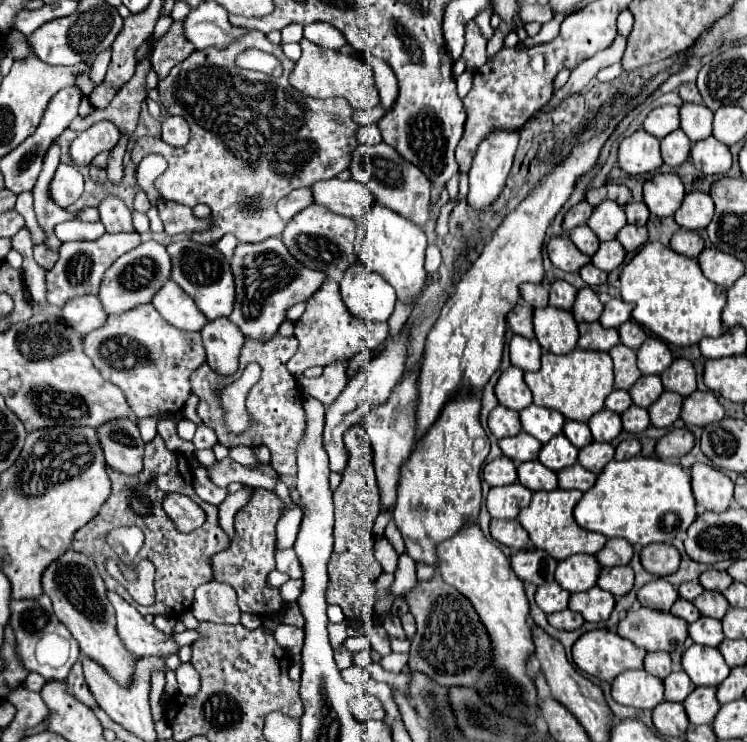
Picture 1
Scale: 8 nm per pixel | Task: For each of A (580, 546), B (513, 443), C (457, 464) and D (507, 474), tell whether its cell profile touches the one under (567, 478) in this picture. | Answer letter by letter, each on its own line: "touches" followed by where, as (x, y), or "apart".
A: touches (571, 489)
B: apart
C: apart
D: apart

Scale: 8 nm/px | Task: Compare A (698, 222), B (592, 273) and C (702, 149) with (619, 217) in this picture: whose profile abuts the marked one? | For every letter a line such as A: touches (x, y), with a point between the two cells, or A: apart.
A: apart
B: apart
C: apart

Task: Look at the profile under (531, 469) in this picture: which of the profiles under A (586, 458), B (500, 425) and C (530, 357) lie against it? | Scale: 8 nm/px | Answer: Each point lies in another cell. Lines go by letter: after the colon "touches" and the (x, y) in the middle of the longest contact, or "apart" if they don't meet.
A: apart
B: apart
C: apart

